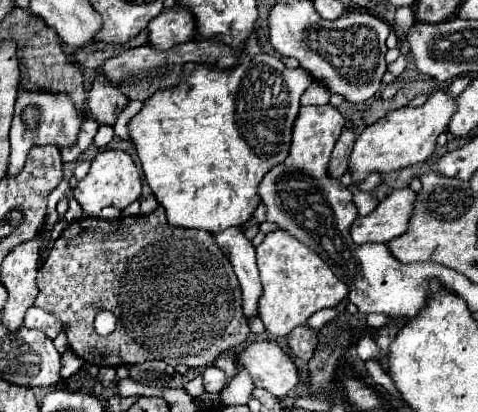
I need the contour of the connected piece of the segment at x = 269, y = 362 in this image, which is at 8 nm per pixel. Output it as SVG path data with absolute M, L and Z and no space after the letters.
M258 340L238 354L240 362L248 368L254 384L268 390L272 396L286 396L298 386L296 364L272 340Z

